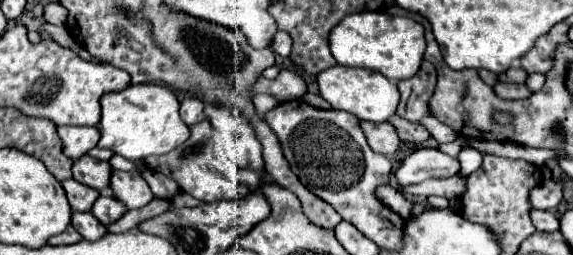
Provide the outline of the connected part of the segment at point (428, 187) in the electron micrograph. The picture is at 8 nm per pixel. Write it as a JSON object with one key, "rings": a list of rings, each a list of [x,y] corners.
{"rings":[[[455,175],[455,177],[449,177],[449,179],[427,179],[419,185],[411,185],[411,187],[401,187],[399,191],[403,193],[409,193],[409,195],[423,195],[423,197],[429,197],[429,195],[445,195],[447,199],[457,199],[459,195],[465,193],[465,177],[463,175]]]}

